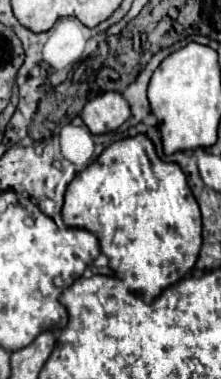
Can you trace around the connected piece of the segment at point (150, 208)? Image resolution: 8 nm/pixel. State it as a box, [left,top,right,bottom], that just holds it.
[62,135,202,297]

